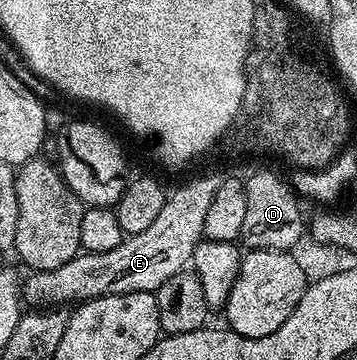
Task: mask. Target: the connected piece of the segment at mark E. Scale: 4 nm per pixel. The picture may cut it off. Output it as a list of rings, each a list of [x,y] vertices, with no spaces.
[[[202,175],[175,191],[171,190],[164,201],[164,209],[160,209],[160,214],[153,219],[152,225],[148,225],[148,229],[140,233],[125,236],[122,243],[116,245],[116,249],[108,249],[108,253],[79,253],[72,261],[68,261],[68,265],[60,265],[60,269],[27,274],[27,279],[25,276],[22,283],[25,302],[38,303],[34,305],[74,305],[79,301],[99,299],[105,295],[137,291],[157,292],[158,287],[168,281],[168,277],[187,270],[188,264],[193,260],[196,245],[204,238],[204,217],[208,217],[208,209],[212,206],[212,197],[216,197],[219,182],[219,176]]]

